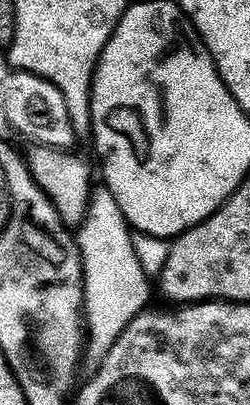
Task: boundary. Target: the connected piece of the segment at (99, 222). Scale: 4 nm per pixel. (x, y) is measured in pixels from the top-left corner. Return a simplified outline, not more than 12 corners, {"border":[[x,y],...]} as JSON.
{"border":[[116,198],[76,228],[84,361],[101,364],[143,309],[146,271]]}

